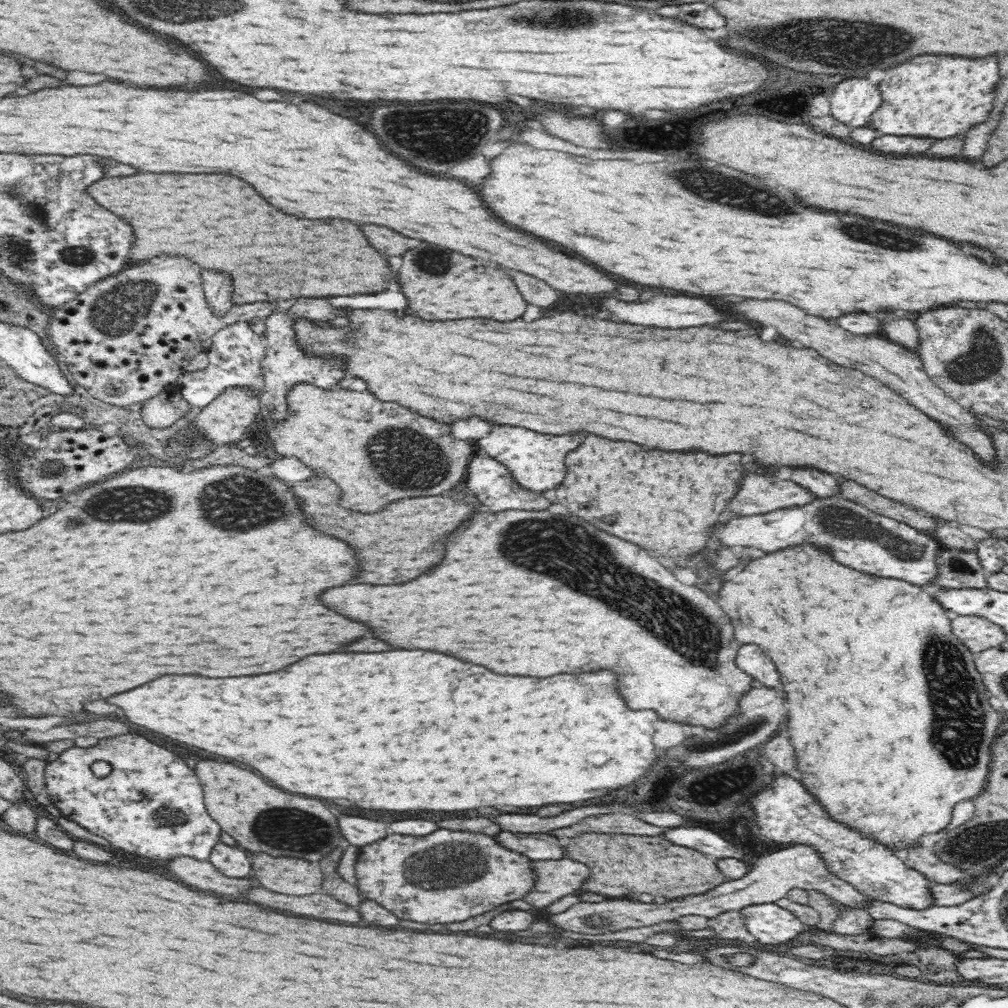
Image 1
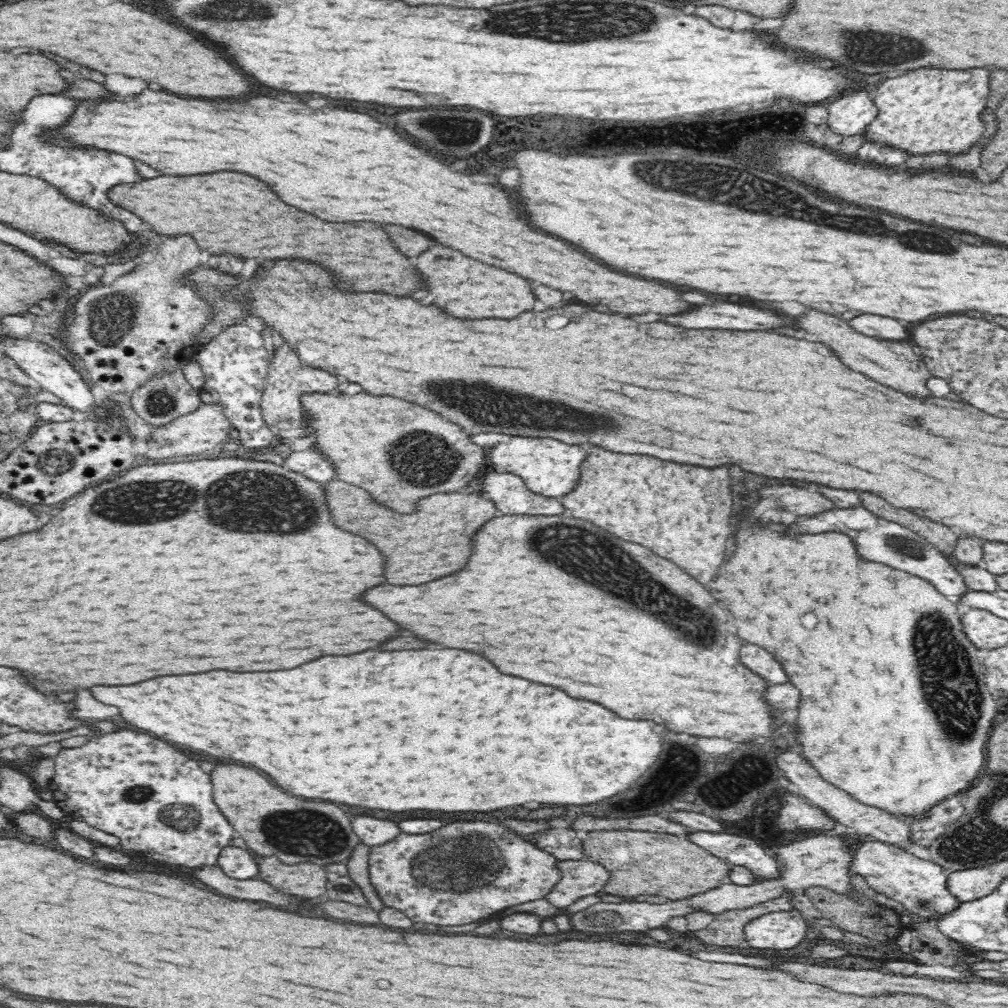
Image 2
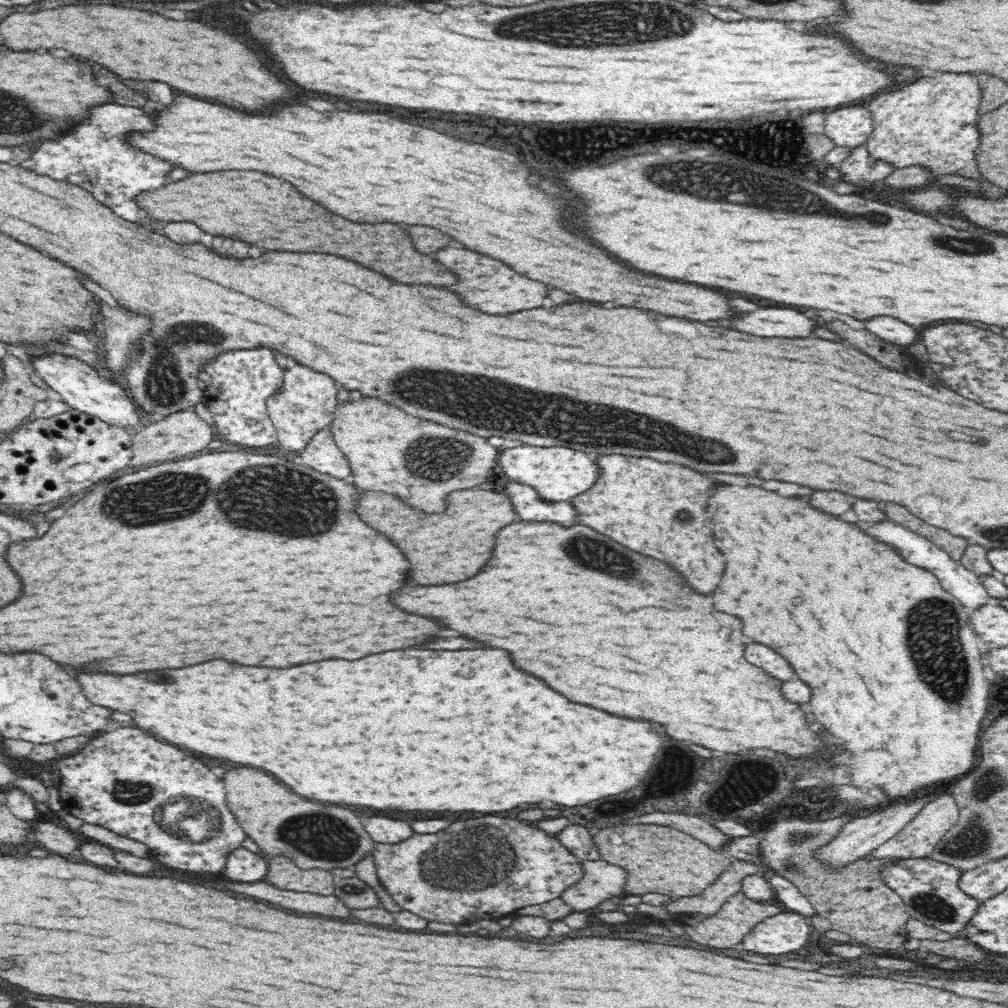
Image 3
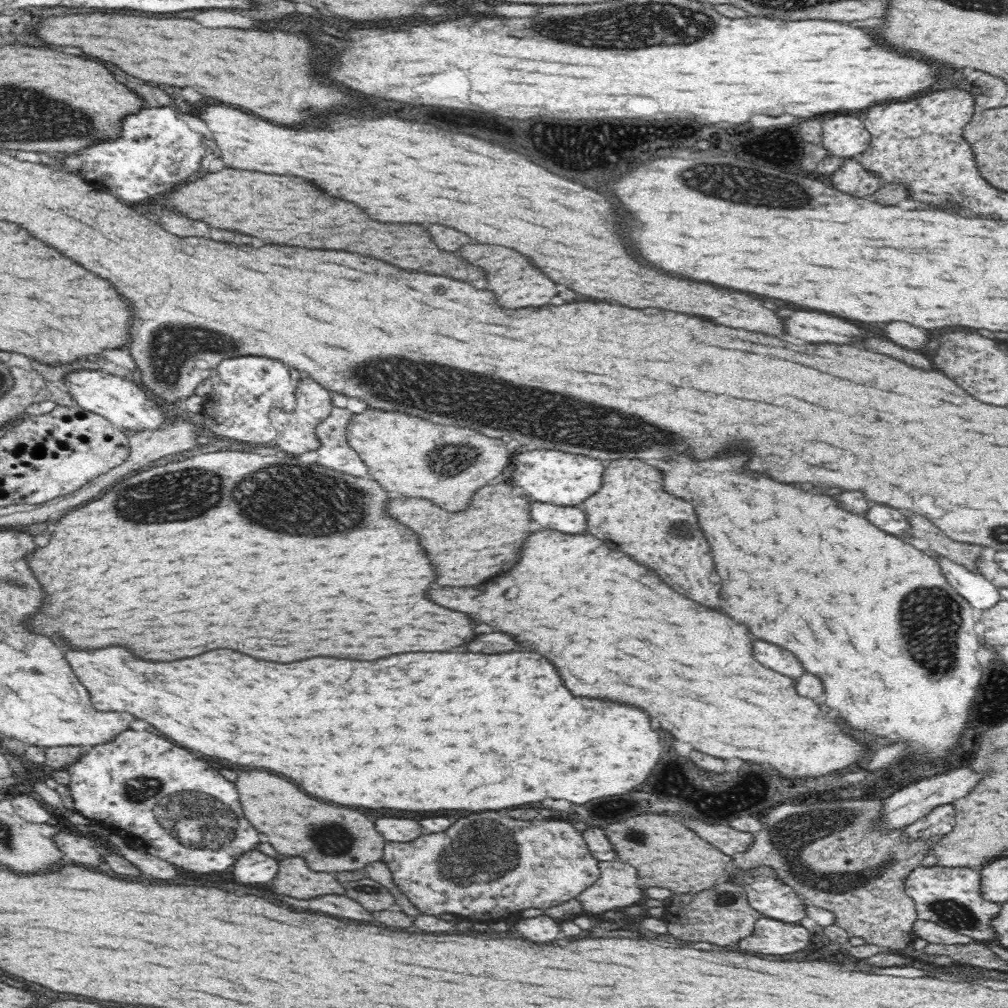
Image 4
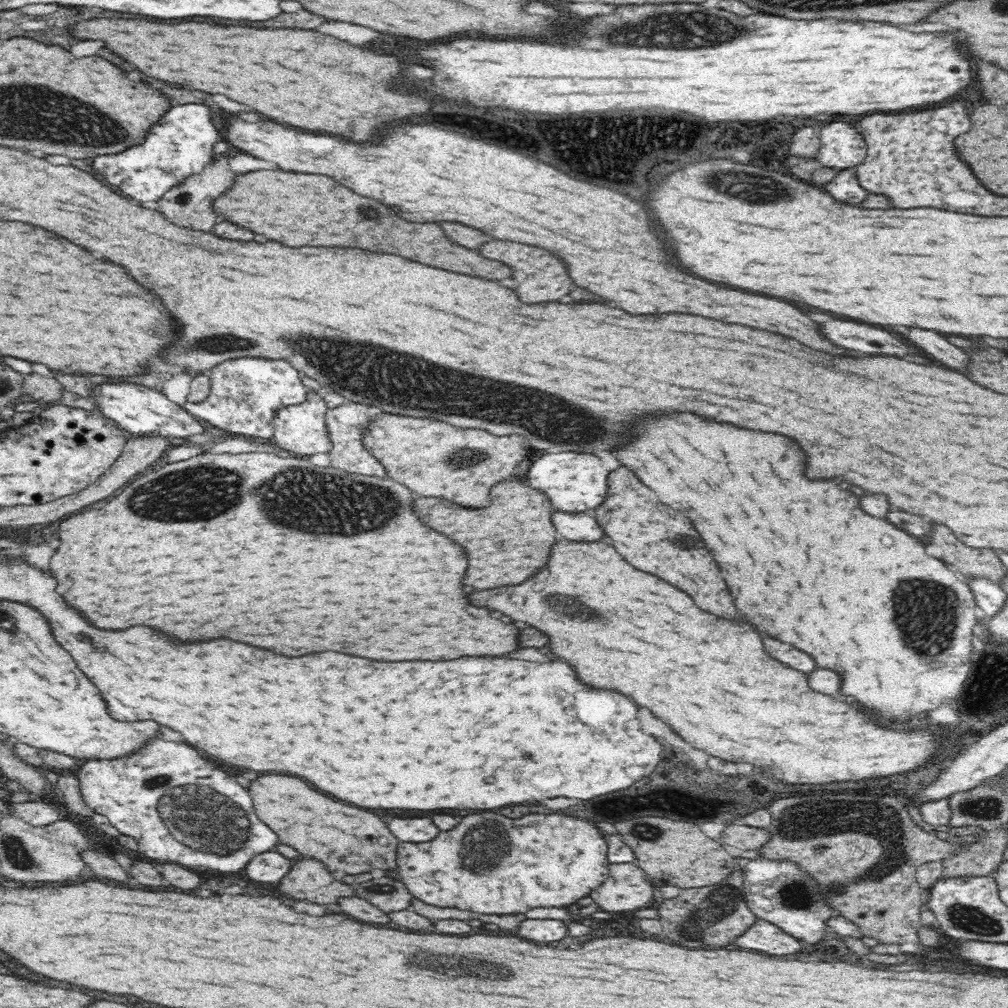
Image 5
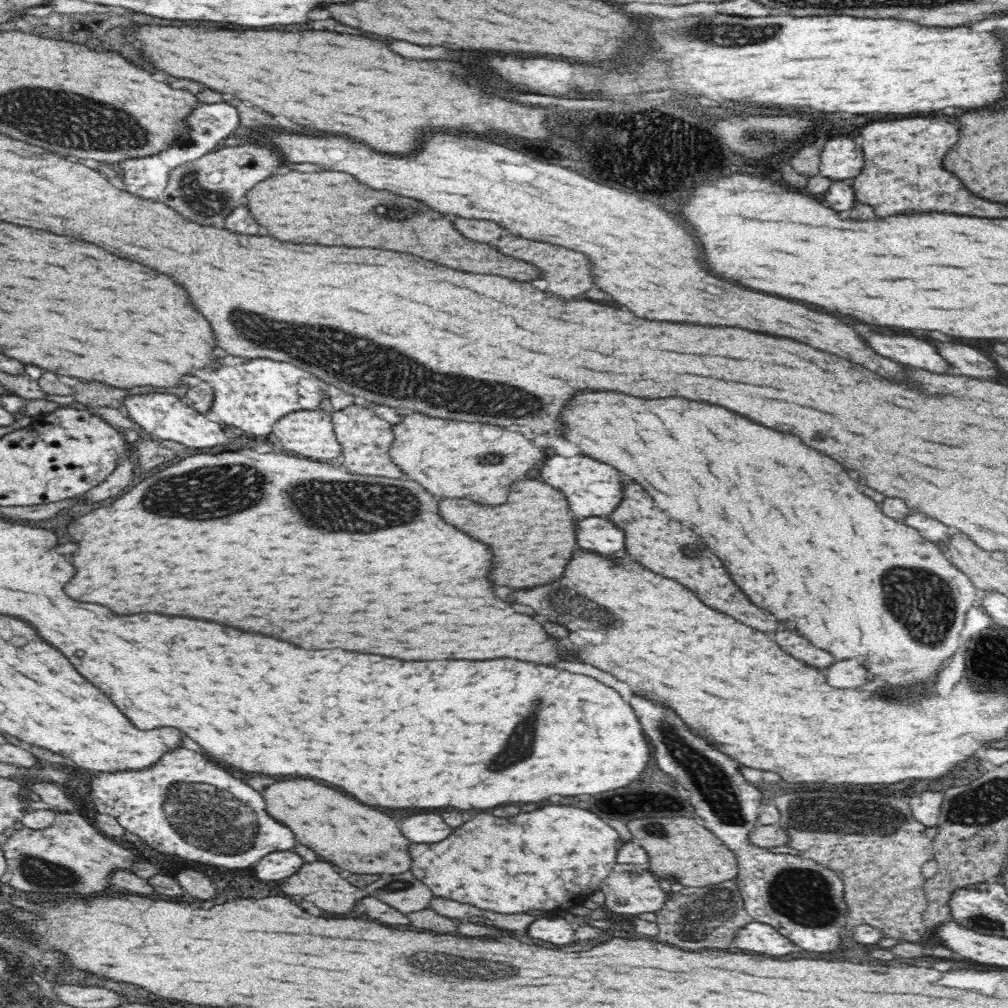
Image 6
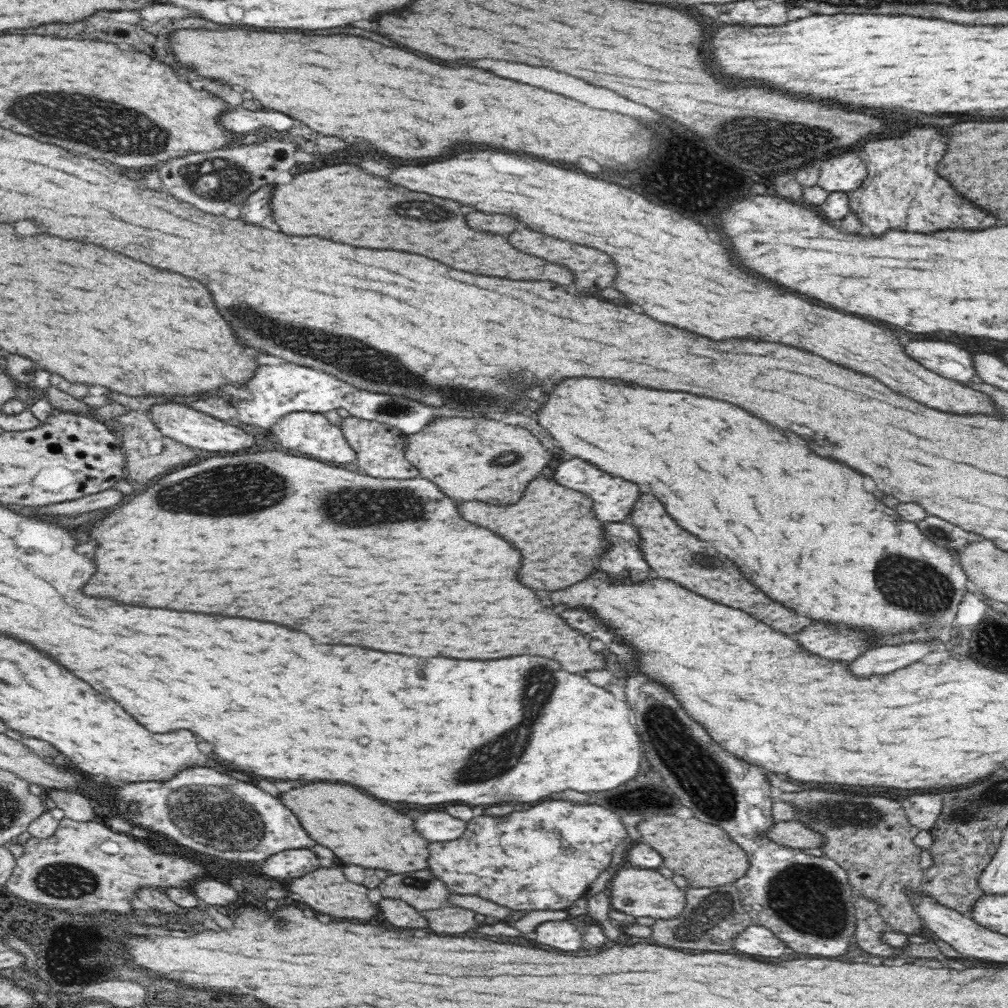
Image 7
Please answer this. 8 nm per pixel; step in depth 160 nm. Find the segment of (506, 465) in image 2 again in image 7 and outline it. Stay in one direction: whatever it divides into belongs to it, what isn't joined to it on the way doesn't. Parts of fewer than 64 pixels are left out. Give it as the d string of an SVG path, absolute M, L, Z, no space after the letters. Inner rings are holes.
M573 457L560 462L554 470L554 480L566 488L572 488L576 492L582 492L594 500L594 517L602 523L622 522L630 514L634 502L638 500L640 488L634 482L626 482L622 478L614 478L602 470L598 470L594 464L588 464L588 461Z

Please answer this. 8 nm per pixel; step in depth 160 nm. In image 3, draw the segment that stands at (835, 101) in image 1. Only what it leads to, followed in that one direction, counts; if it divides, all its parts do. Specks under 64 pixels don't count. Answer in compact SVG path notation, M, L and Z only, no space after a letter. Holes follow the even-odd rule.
M866 100L856 108L829 110L825 116L825 133L837 146L856 146L865 144L873 130L873 118L866 107Z

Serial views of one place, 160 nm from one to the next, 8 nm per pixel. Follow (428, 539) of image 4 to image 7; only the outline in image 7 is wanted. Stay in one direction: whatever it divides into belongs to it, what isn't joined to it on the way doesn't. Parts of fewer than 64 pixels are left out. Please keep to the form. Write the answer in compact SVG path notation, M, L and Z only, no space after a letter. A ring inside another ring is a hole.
M532 480L520 502L512 506L490 506L484 502L462 502L458 512L464 520L484 526L506 538L522 554L518 578L534 590L562 590L580 582L594 570L594 560L608 548L602 540L602 522L592 512L592 500L550 480Z

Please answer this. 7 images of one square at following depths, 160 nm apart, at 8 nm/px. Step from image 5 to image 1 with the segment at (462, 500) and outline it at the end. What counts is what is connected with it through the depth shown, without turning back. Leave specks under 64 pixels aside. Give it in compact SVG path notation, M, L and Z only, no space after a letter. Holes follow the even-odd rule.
M298 382L286 394L286 417L282 421L269 422L266 426L266 434L272 442L273 450L276 450L282 457L296 457L300 458L304 464L308 464L310 470L314 470L314 474L318 476L324 476L326 478L332 478L338 488L342 490L342 498L340 498L340 504L350 508L350 510L356 510L356 512L378 512L382 510L386 504L394 502L394 500L400 500L400 498L418 498L418 496L434 496L434 494L442 494L442 492L449 492L460 481L463 481L466 476L466 470L468 468L468 462L475 450L473 443L469 441L459 440L453 437L451 428L448 424L437 422L436 420L430 420L430 418L424 418L420 414L414 414L412 410L406 410L402 406L398 406L396 402L384 402L374 396L373 392L366 389L362 392L338 388L335 386L330 390L321 389L312 384L306 382Z

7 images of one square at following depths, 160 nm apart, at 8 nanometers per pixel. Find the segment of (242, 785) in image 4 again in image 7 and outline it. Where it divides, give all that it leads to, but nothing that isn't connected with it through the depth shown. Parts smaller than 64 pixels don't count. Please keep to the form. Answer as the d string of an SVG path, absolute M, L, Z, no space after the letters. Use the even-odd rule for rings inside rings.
M316 782L310 786L306 784L300 788L292 788L280 794L280 800L298 816L302 828L310 834L312 840L334 850L334 854L346 864L388 872L392 870L390 873L396 874L426 869L428 842L420 838L412 830L410 822L394 808L384 806L378 800L362 794L362 790L356 790L352 786ZM412 844L414 854L402 854L404 848L412 848Z

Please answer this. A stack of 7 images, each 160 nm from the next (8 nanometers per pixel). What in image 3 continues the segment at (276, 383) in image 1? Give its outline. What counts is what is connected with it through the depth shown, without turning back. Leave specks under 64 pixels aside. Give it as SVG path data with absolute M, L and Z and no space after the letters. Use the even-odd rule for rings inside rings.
M295 361L292 367L282 368L282 384L266 398L267 413L277 433L277 444L282 450L292 450L296 455L320 430L329 427L336 418L338 390L335 380L327 374L312 370Z

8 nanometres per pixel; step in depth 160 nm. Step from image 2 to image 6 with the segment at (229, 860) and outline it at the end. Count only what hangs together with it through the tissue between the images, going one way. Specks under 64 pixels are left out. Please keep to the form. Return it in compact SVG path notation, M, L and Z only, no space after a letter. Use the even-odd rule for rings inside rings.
M276 852L276 854L267 854L260 858L252 868L256 868L256 876L260 880L270 882L276 878L282 880L296 874L302 864L304 860L294 852Z

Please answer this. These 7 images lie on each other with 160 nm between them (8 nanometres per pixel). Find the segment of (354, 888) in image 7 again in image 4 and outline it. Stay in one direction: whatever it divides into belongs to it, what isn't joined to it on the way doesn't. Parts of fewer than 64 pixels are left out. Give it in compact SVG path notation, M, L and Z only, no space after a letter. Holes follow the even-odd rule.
M302 858L278 862L278 876L272 880L272 892L294 898L314 898L322 894L342 894L341 882L333 873L312 872Z

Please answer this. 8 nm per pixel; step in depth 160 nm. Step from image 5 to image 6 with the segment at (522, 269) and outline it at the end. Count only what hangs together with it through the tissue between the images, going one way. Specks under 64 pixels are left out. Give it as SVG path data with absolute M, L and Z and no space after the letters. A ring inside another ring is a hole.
M504 236L504 238L500 238L496 242L496 248L502 254L506 254L506 256L512 256L512 258L518 258L518 260L524 260L524 262L530 262L536 268L540 268L544 272L542 278L548 282L548 290L552 294L556 294L556 296L570 298L570 296L576 296L576 294L586 292L590 288L590 284L592 284L590 264L578 252L572 252L572 250L566 250L566 248L560 248L560 246L550 246L546 242L530 242L530 240L516 238L516 236Z

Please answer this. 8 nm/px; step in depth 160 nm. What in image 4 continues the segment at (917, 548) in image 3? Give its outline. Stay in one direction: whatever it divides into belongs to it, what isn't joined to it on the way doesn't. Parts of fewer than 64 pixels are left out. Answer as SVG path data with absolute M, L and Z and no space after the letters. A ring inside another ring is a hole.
M939 556L936 562L940 565L942 575L946 577L950 588L964 597L975 610L992 608L1001 599L998 587L984 575L968 570L947 557Z

